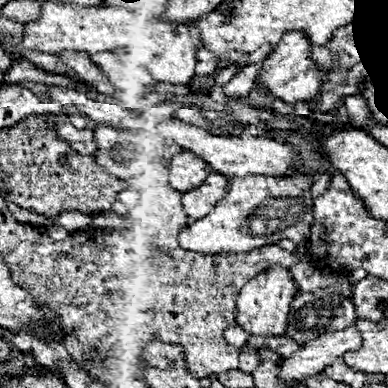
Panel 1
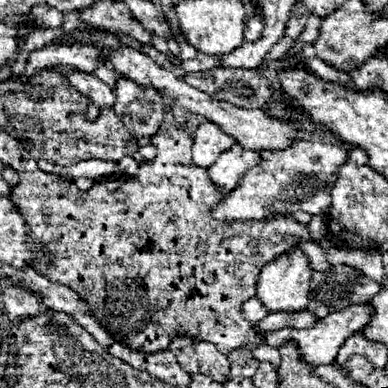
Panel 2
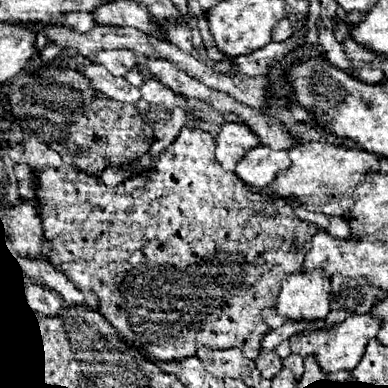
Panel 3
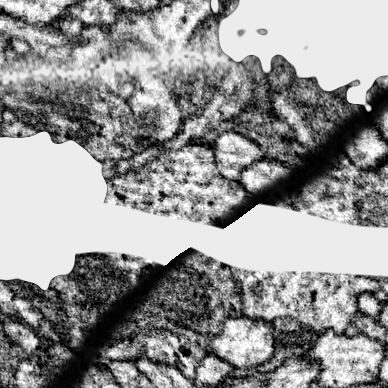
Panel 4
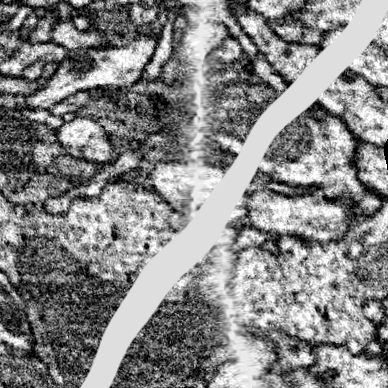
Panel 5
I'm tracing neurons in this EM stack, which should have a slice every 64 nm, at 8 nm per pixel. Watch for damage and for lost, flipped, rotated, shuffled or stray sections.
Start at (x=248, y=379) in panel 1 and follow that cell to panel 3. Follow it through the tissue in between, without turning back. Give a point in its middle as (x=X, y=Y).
(x=296, y=364)

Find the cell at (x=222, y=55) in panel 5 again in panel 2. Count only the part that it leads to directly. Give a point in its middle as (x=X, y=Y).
(x=254, y=31)

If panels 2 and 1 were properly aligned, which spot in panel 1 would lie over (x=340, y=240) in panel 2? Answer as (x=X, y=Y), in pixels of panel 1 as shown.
(x=316, y=268)

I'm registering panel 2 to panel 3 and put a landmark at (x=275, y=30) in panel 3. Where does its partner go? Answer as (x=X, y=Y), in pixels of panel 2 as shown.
(x=249, y=28)

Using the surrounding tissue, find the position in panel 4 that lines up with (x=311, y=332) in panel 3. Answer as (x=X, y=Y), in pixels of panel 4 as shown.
(x=254, y=373)

